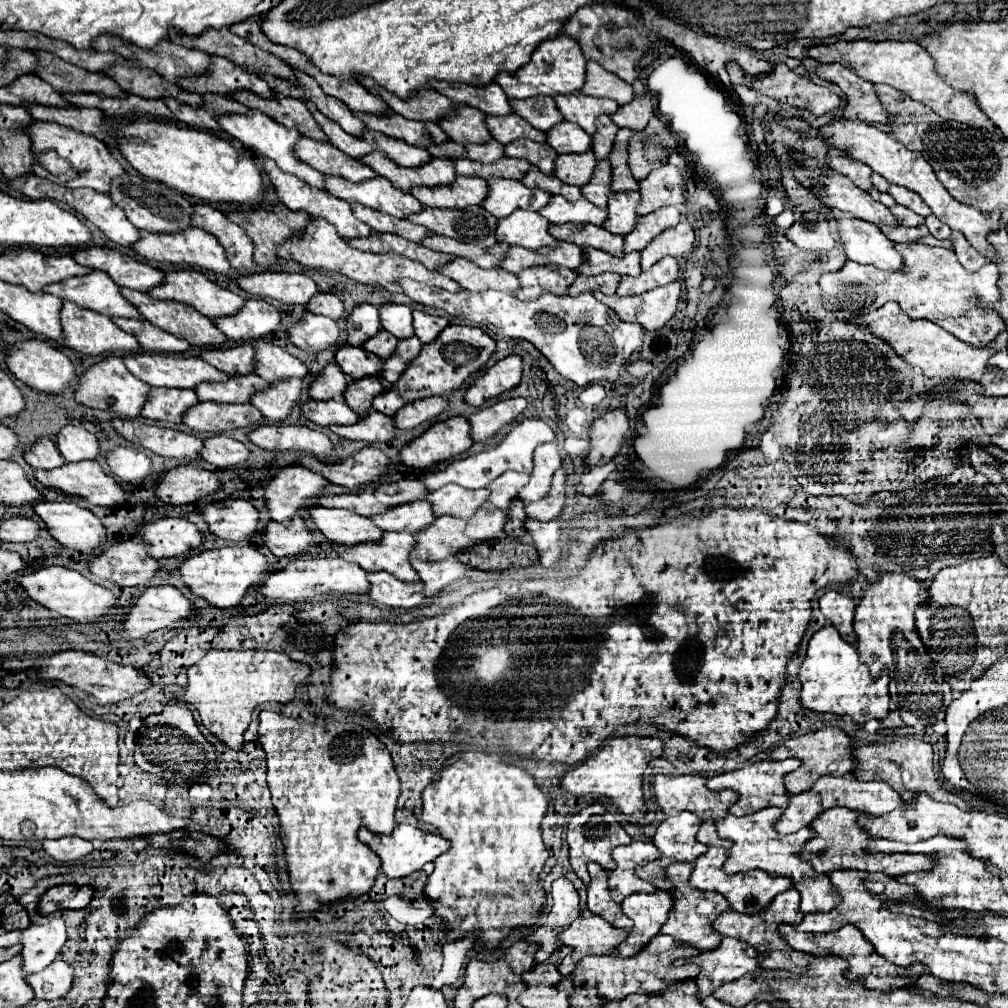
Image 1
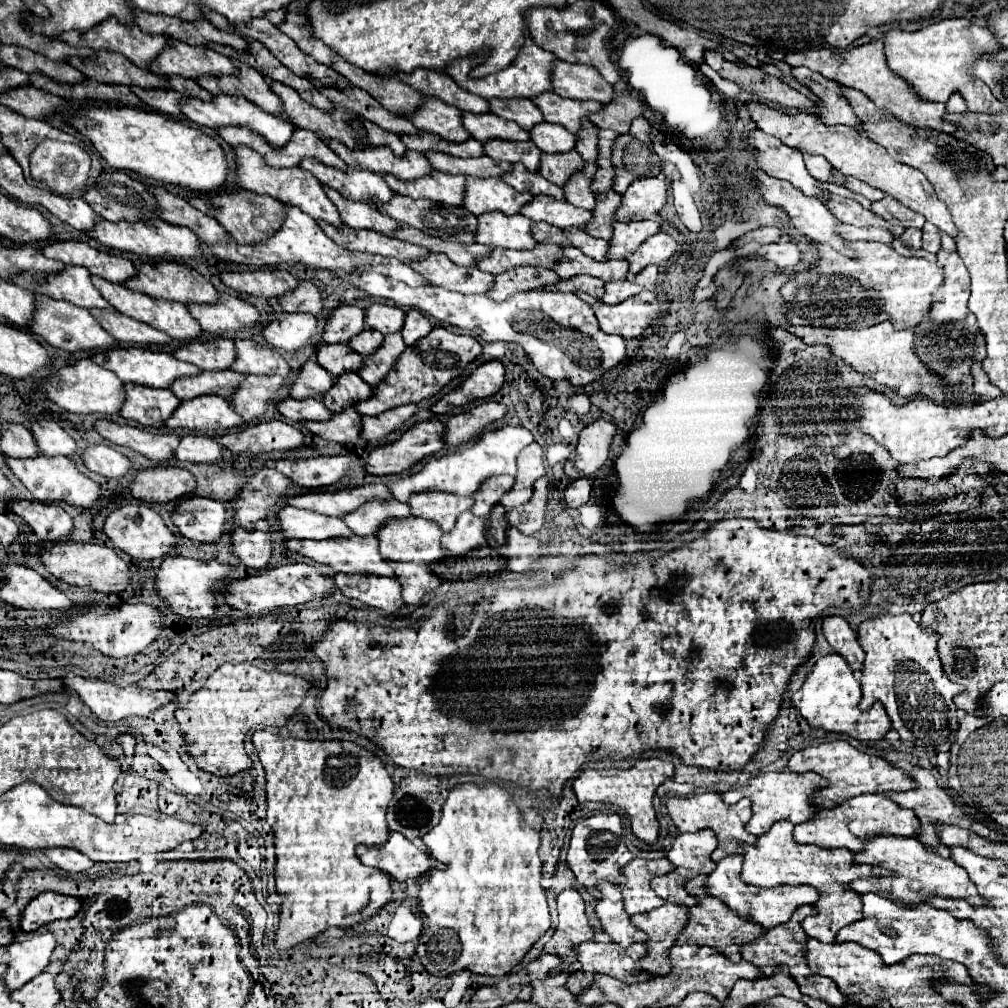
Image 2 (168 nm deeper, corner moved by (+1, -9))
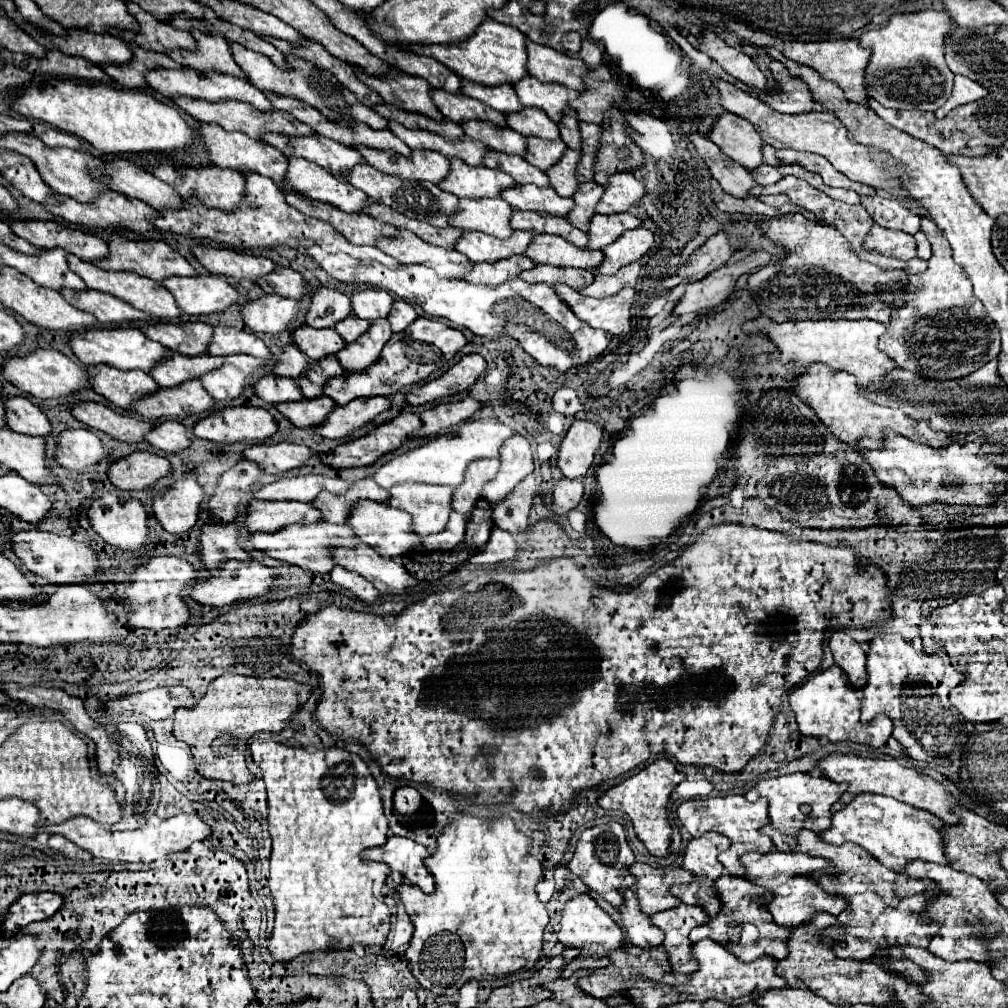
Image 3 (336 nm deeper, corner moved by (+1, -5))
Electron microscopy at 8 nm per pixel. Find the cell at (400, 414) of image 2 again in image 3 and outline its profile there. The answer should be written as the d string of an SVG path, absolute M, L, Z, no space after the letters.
M384 397L352 399L344 407L336 405L336 409L332 409L332 413L328 415L328 421L324 421L324 425L320 425L320 429L314 429L314 431L328 439L340 439L344 435L358 431L360 427L364 427L364 423L368 423L388 407L390 407L390 401Z

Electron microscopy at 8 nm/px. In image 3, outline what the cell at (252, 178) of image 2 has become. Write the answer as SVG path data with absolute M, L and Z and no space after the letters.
M198 123L198 133L200 133L200 137L204 141L204 149L206 149L210 161L214 165L224 167L224 169L226 167L228 169L236 169L240 173L244 173L244 171L256 171L256 173L260 173L264 177L270 177L276 185L282 183L286 167L288 167L288 159L284 157L282 151L278 151L272 145L268 145L266 141L252 139L246 133L240 133L240 131L224 131L216 123Z

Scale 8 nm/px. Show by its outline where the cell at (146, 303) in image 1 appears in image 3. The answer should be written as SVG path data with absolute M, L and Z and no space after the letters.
M68 255L68 265L70 265L70 269L74 273L78 273L78 277L82 277L82 281L90 289L96 289L96 291L102 291L102 293L110 293L110 295L130 303L132 307L148 313L156 321L172 321L172 319L178 319L182 315L182 311L174 303L174 297L160 283L156 283L156 281L152 281L148 277L142 277L138 273L112 273L112 271L104 271L104 269L92 265L92 263L80 261L76 255Z

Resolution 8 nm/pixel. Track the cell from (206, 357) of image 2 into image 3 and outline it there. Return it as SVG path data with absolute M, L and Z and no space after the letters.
M188 321L182 325L174 323L154 323L140 329L152 341L162 343L166 349L184 355L206 353L206 347L212 339L212 327L200 321Z

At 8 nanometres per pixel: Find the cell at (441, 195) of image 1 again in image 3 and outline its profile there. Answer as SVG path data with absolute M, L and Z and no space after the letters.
M356 145L356 151L378 171L396 175L400 179L432 181L440 183L448 175L448 159L442 153L430 149L414 149L410 157L398 155L394 151L376 151L366 145Z

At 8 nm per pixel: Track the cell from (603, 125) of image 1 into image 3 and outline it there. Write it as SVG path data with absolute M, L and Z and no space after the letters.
M564 107L564 119L560 119L558 129L560 129L560 139L562 139L570 149L580 151L580 131L578 131L578 119L576 119L574 109Z

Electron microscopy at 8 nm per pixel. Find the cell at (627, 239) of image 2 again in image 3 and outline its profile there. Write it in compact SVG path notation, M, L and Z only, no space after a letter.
M614 213L614 215L594 215L590 219L588 229L588 245L586 249L602 249L616 241L624 231L640 227L642 221L632 217L630 213Z

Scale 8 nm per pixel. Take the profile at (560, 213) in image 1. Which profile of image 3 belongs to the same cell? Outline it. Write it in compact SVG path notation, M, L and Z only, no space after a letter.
M514 185L514 189L506 189L500 195L514 209L546 211L546 213L556 215L556 217L566 217L566 213L574 207L574 201L572 199L560 197L552 187Z

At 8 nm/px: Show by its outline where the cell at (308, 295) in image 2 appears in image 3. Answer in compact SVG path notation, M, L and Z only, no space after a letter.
M276 265L272 275L262 277L256 283L264 289L264 293L278 293L282 297L292 297L292 299L300 299L304 295L304 279L302 279L302 275L288 269L288 267Z

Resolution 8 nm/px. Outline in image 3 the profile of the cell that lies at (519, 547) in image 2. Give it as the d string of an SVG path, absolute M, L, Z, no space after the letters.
M492 527L488 543L482 549L478 549L468 559L468 563L500 563L500 561L512 559L516 555L516 551L518 551L516 539L510 533Z

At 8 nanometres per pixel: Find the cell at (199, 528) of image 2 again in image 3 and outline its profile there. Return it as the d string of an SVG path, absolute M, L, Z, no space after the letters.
M180 479L174 481L162 495L156 495L152 501L152 515L156 517L156 521L174 535L182 535L186 531L190 531L196 523L196 515L200 509L200 503L204 501L204 491L202 487L194 481L194 479Z

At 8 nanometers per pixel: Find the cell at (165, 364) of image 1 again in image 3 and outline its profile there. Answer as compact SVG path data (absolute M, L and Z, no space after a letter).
M114 327L114 329L86 329L82 333L70 335L70 349L84 365L98 365L106 363L118 369L142 369L150 371L158 361L166 357L166 349L162 349L160 343L148 339L140 329L136 327Z

